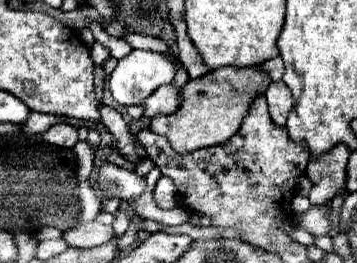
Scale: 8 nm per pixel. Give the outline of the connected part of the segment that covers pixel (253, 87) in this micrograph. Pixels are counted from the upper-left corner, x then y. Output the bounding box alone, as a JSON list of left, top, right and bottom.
[150,67,270,155]

